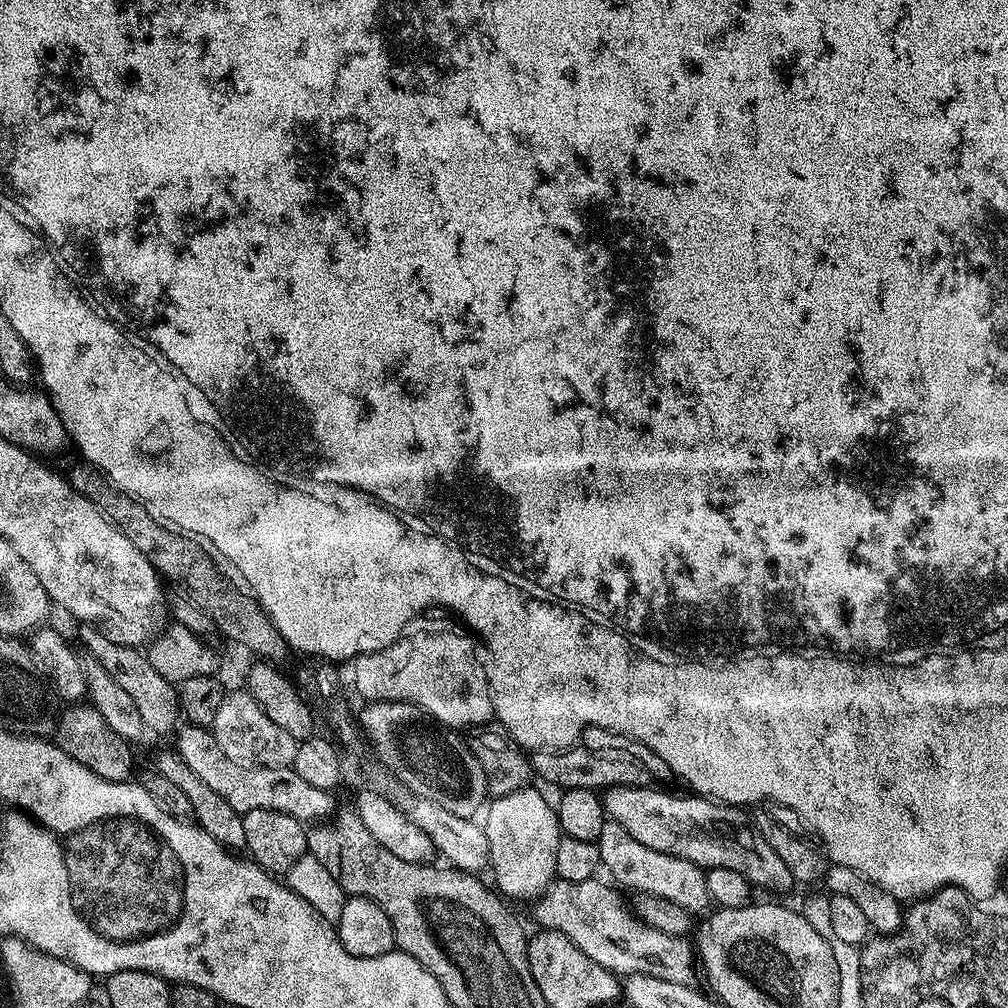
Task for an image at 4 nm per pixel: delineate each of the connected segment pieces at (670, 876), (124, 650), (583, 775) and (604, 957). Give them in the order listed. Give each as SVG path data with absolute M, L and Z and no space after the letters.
M606 822L602 826L598 843L603 871L605 873L608 871L617 885L625 884L626 887L633 888L645 897L664 898L677 906L684 907L691 914L699 914L698 912L704 907L709 907L706 872L694 862L686 862L682 858L674 858L658 850L650 850L650 846L642 846L642 842L630 838L630 834L622 830L622 826L611 822Z
M81 623L79 627L80 640L88 647L87 655L102 662L106 674L110 674L110 678L114 678L114 682L118 682L118 686L122 686L122 690L126 690L126 694L130 694L134 706L138 706L138 714L142 714L145 729L149 733L168 731L171 733L177 727L176 719L179 721L182 716L177 685L162 678L162 674L158 674L158 670L154 670L154 666L150 666L147 655L139 647L110 642L110 638L97 632L90 624Z
M573 746L560 751L536 750L531 753L532 771L548 784L557 784L557 789L591 788L603 790L615 784L646 788L653 783L648 768L640 760L635 760L628 752L591 752L588 748Z
M600 878L573 884L557 879L535 903L539 927L566 934L586 958L616 973L617 977L650 975L666 978L666 982L695 985L698 964L694 959L693 945L691 948L685 937L671 936L644 923L633 909L632 912L628 909L627 902L615 892L617 889L608 884L603 884Z

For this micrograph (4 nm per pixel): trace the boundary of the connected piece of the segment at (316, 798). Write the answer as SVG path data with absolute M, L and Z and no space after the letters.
M195 726L182 728L175 733L175 736L177 735L175 751L182 758L182 762L186 762L186 766L190 766L190 770L194 770L194 774L198 774L198 778L202 778L202 782L206 782L206 786L210 786L210 790L214 790L214 794L222 794L222 798L226 798L226 802L230 802L230 806L235 812L243 814L250 810L274 810L282 814L290 814L295 820L308 822L311 816L324 816L331 810L333 793L329 790L318 790L318 786L310 786L310 782L298 778L298 774L290 766L287 768L254 768L246 764L239 764L226 758L226 754L222 754L222 750L217 746L209 729Z

